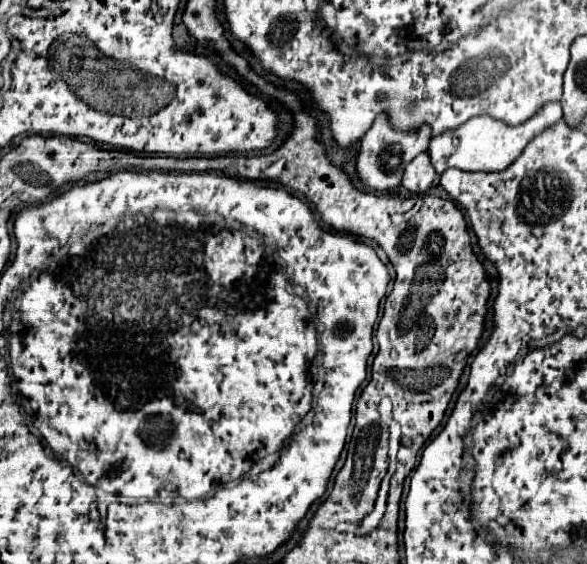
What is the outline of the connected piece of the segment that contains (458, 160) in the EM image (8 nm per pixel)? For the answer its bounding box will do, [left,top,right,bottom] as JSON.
[430,103,562,173]

